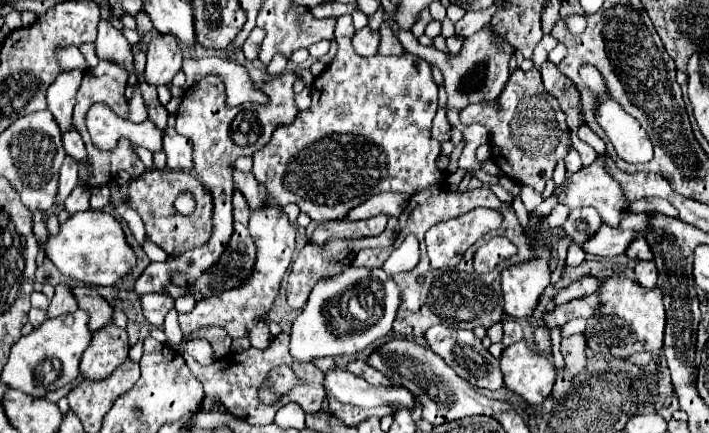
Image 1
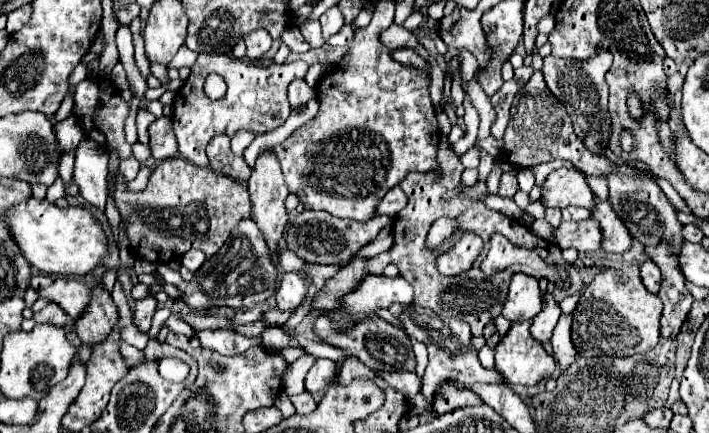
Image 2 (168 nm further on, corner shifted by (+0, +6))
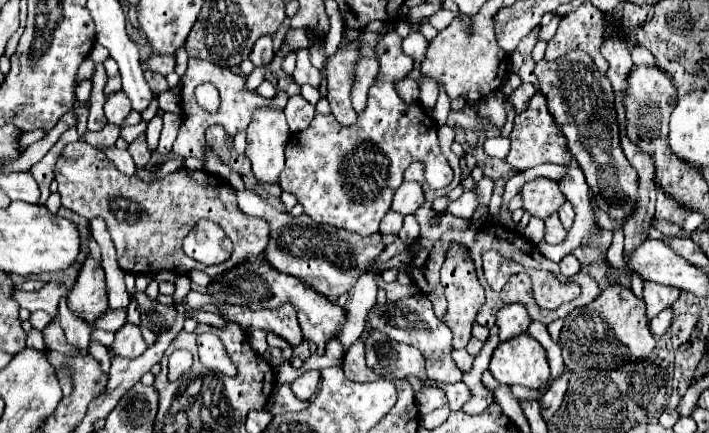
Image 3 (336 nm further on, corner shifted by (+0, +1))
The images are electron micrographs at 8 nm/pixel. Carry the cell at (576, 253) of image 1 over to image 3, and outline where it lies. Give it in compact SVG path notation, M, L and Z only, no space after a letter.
M567 254L567 256L559 262L559 268L561 268L561 274L563 274L565 278L571 278L571 276L575 276L575 274L581 270L581 264L579 264L579 260L577 260L573 254Z

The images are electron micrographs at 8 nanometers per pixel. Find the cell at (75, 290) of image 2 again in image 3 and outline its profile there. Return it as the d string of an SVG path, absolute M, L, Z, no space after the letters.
M47 282L41 290L35 292L25 292L25 290L15 290L13 300L17 300L19 308L27 308L29 312L45 310L53 318L57 316L57 304L63 296L67 296L67 288L61 282Z

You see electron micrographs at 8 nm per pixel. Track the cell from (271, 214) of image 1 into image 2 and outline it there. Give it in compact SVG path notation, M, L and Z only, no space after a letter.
M269 149L259 153L257 163L253 167L253 175L247 181L247 191L249 191L249 201L251 201L251 219L257 223L259 231L263 233L271 255L277 255L279 241L287 235L287 225L289 225L289 217L285 211L285 197L289 195L289 191L285 187L279 161L275 159L275 155L271 155Z

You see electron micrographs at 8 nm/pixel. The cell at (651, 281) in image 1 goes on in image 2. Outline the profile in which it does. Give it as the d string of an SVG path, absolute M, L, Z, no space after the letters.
M643 261L641 263L641 279L643 279L643 285L651 291L651 293L659 293L659 287L661 287L661 271L659 267L653 263L653 261Z

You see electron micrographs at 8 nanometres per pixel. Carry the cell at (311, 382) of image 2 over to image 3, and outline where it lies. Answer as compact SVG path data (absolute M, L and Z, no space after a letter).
M319 370L303 372L297 380L291 382L291 390L293 390L293 394L295 394L299 400L303 400L303 402L309 400L309 398L315 394L315 390L317 390L317 382L319 382L319 378L321 378Z

